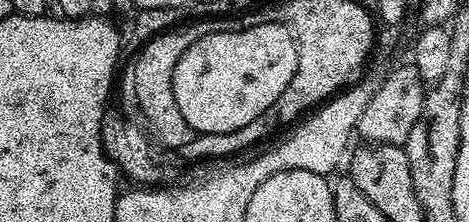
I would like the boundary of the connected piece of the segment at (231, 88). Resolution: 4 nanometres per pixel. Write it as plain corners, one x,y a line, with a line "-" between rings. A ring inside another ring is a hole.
273,23
277,24
253,24
250,28
241,26
231,32
207,34
187,46
183,58
179,58
175,66
173,89
175,102
183,118
187,118
187,126
191,126
194,133
227,134
231,130
239,130
239,126
255,122
255,118
276,104
279,94
287,90
287,82
295,78
297,69
297,40
288,23

